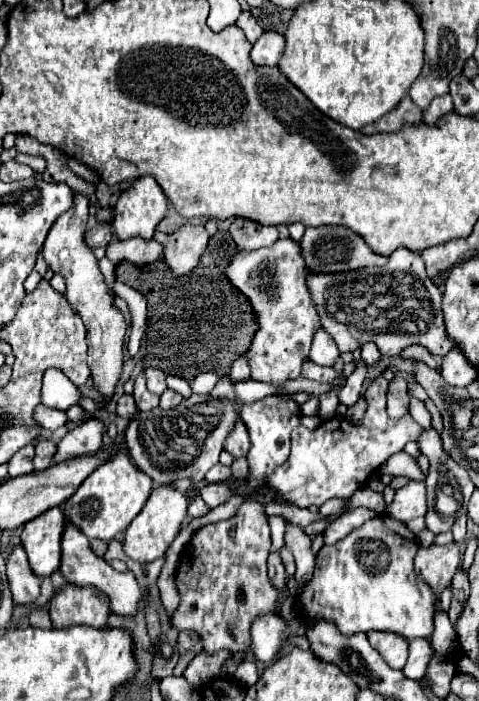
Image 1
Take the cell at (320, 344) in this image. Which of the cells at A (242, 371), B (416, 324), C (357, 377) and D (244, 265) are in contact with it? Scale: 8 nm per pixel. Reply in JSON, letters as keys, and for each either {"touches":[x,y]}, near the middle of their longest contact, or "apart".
{"A":"apart","B":{"touches":[332,337]},"C":"apart","D":{"touches":[312,342]}}

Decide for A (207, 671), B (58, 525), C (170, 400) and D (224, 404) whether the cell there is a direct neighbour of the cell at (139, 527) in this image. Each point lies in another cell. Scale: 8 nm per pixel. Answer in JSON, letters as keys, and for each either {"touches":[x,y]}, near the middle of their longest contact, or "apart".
{"A":"apart","B":"apart","C":"apart","D":{"touches":[162,483]}}

